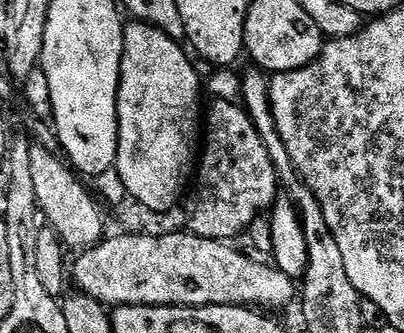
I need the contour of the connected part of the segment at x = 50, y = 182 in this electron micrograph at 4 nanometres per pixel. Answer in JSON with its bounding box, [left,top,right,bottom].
[29,147,105,251]

